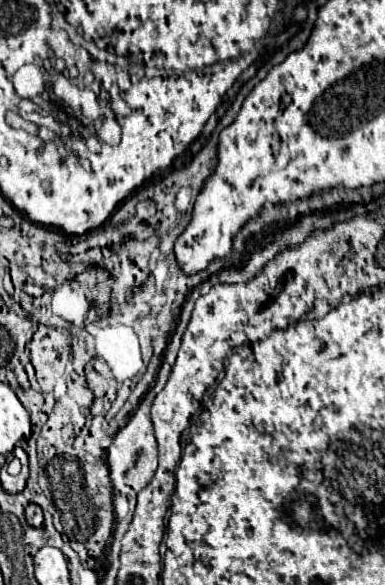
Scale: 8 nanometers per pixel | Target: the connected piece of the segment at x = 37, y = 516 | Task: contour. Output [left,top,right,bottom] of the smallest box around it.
[26,504,44,526]

